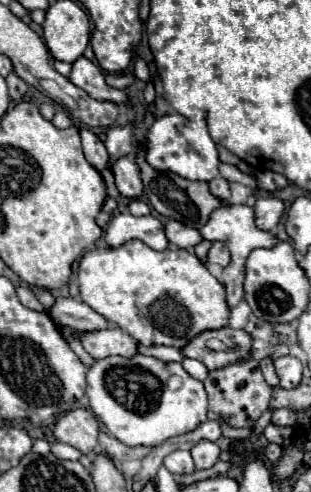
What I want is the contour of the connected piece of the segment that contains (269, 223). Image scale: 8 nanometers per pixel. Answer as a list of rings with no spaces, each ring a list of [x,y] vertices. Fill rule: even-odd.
[[[267,196],[267,198],[259,198],[255,202],[253,210],[255,210],[255,222],[257,222],[257,226],[263,228],[263,230],[273,230],[279,224],[281,216],[283,216],[285,204],[279,198]]]

